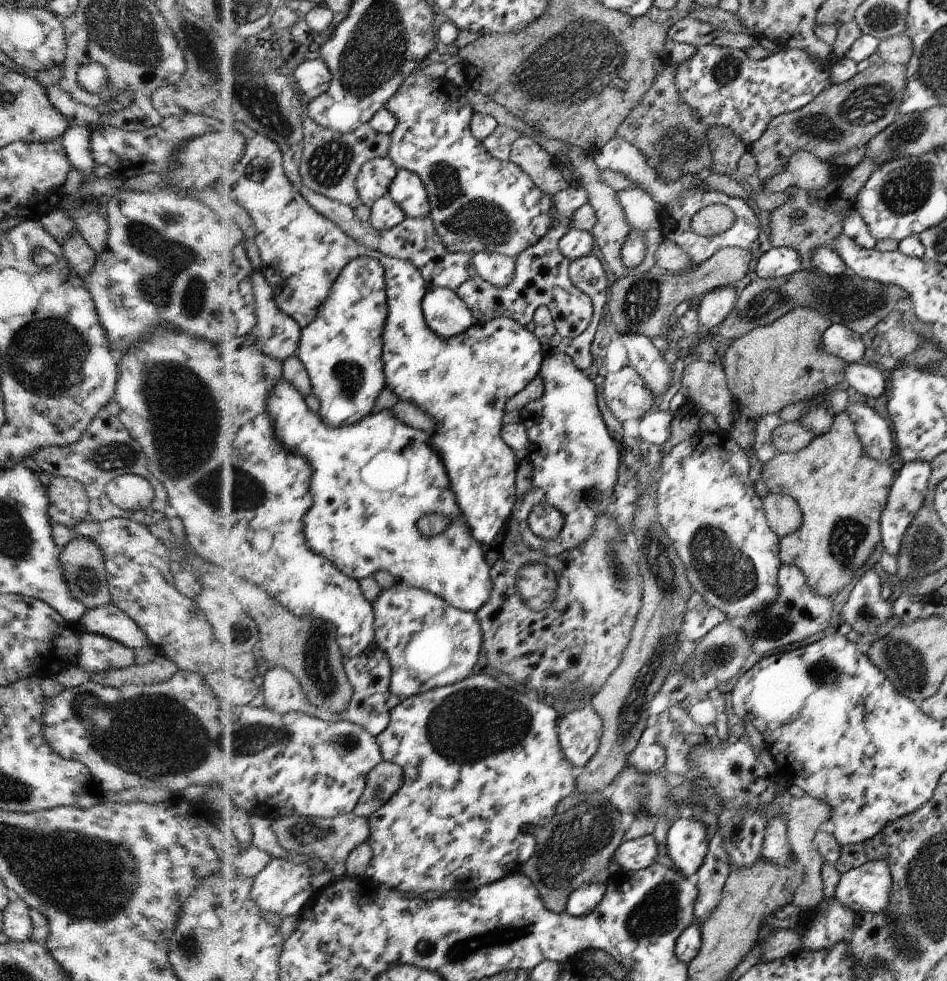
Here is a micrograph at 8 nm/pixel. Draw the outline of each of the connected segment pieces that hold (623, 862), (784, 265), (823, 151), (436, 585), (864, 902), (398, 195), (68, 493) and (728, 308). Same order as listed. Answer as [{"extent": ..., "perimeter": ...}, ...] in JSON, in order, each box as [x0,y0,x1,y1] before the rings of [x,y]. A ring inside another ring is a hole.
[{"extent":[615,835,658,871],"perimeter":[[[649,835],[623,842],[615,851],[620,869],[641,871],[652,867],[658,858],[658,845],[654,835]]]},{"extent":[756,246,801,279],"perimeter":[[[774,246],[756,261],[756,275],[760,279],[783,278],[801,269],[798,252],[789,247]]]},{"extent":[748,63,906,184],"perimeter":[[[897,63],[868,66],[853,79],[822,90],[806,107],[775,118],[766,128],[765,135],[748,147],[756,158],[760,182],[764,184],[768,178],[774,178],[798,150],[812,152],[818,160],[828,163],[834,156],[866,146],[895,122],[898,106],[905,95],[906,68]]]},{"extent":[269,378,493,612],"perimeter":[[[282,378],[279,385],[275,388],[273,395],[269,398],[269,409],[273,419],[275,420],[275,429],[277,430],[277,437],[279,441],[291,452],[297,455],[306,457],[315,468],[313,476],[313,495],[315,496],[314,506],[310,509],[308,515],[305,516],[305,535],[309,540],[309,545],[314,549],[314,552],[320,553],[325,556],[329,561],[334,561],[338,568],[341,568],[348,576],[354,579],[362,580],[368,576],[374,577],[376,572],[388,571],[398,582],[411,584],[413,587],[420,587],[437,595],[443,596],[450,604],[457,606],[465,611],[477,612],[477,610],[490,598],[493,592],[493,580],[490,576],[489,563],[485,559],[484,545],[473,535],[473,531],[465,512],[462,510],[459,503],[459,494],[455,491],[453,478],[449,473],[447,462],[441,455],[441,452],[436,448],[433,443],[435,434],[414,428],[410,424],[406,424],[402,418],[396,416],[393,409],[384,409],[383,411],[376,412],[376,414],[364,419],[360,423],[348,425],[345,427],[330,428],[329,424],[321,417],[320,413],[314,412],[310,408],[307,398],[304,393],[290,380]],[[439,514],[447,517],[453,517],[453,523],[449,529],[441,532],[439,535],[427,537],[423,535],[419,527],[419,521],[426,515]]]},{"extent":[835,860,893,913],"perimeter":[[[872,860],[842,874],[835,898],[854,913],[886,912],[893,886],[886,860]]]},{"extent":[389,169,432,218],"perimeter":[[[402,169],[389,194],[404,208],[407,218],[426,218],[432,215],[430,194],[424,180],[417,173]]]},{"extent":[47,477,89,529],"perimeter":[[[52,477],[47,488],[48,514],[52,521],[74,529],[89,514],[86,489],[70,477]]]},{"extent":[697,286,739,336],"perimeter":[[[734,286],[718,287],[704,294],[697,306],[698,330],[702,336],[708,336],[724,318],[732,312],[737,302],[739,292]]]}]

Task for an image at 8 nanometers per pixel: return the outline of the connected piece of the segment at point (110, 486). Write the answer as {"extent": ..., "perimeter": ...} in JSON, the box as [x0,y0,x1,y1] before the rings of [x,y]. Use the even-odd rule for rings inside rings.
{"extent":[105,475,155,510],"perimeter":[[[120,475],[105,486],[108,498],[124,510],[141,510],[150,506],[155,490],[140,475]]]}

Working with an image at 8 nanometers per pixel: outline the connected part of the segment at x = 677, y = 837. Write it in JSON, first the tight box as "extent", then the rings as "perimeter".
{"extent":[667,811,709,878],"perimeter":[[[687,811],[676,818],[669,829],[667,846],[677,867],[689,878],[694,878],[709,849],[706,824],[694,819]]]}

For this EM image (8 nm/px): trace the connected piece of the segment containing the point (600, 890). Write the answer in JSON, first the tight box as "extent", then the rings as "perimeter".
{"extent":[565,882,607,917],"perimeter":[[[601,882],[580,885],[570,893],[565,911],[577,917],[589,915],[604,899],[607,890],[607,884]]]}

